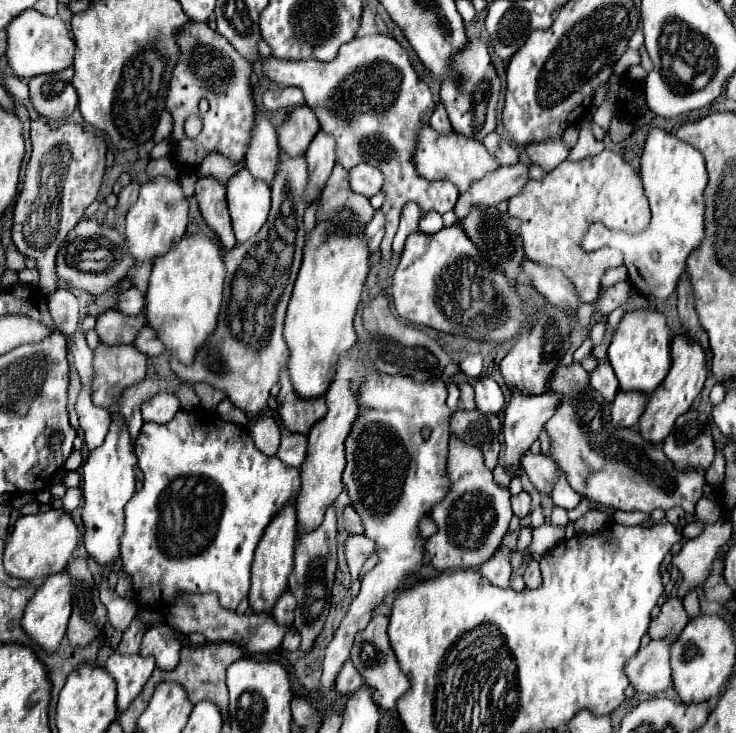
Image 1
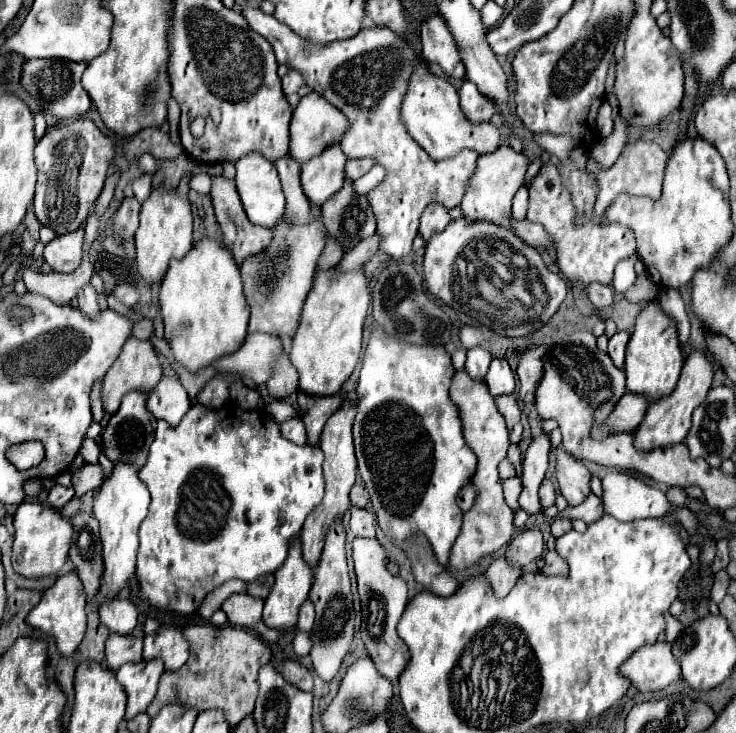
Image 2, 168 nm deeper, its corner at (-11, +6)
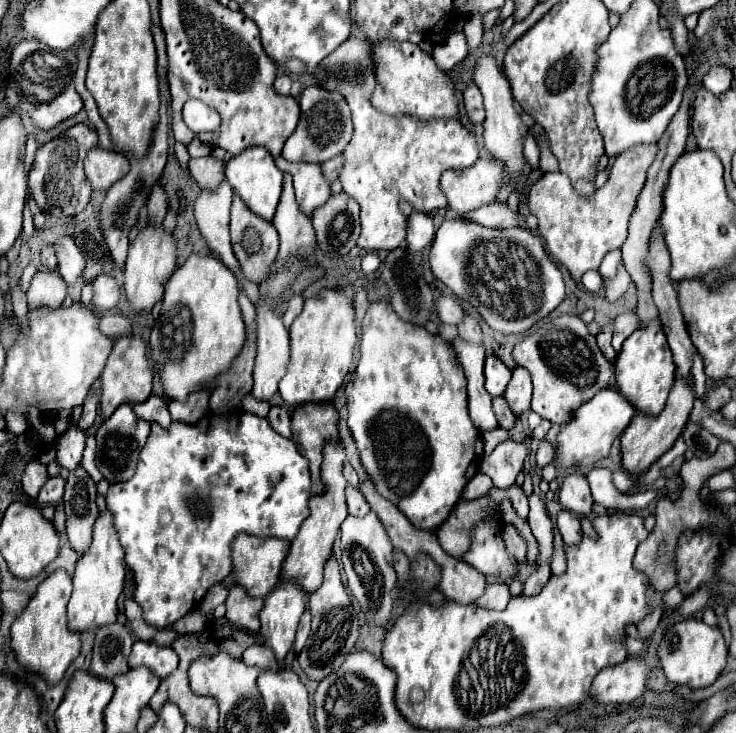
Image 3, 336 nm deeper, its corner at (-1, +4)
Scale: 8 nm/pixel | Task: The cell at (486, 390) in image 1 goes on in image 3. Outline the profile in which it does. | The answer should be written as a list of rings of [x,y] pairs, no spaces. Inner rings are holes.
[[[488,356],[484,374],[486,374],[486,390],[492,394],[492,398],[502,396],[506,386],[508,386],[508,382],[510,382],[510,376],[512,376],[508,366],[500,358]]]

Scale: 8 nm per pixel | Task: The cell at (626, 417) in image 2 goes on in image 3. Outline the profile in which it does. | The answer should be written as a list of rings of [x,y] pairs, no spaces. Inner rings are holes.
[[[606,388],[606,390],[600,390],[598,394],[594,394],[590,400],[586,400],[582,406],[578,406],[574,410],[572,418],[558,432],[558,436],[556,436],[558,466],[576,470],[578,466],[592,466],[594,462],[606,458],[610,454],[612,442],[630,424],[634,412],[636,412],[634,406],[614,388]]]

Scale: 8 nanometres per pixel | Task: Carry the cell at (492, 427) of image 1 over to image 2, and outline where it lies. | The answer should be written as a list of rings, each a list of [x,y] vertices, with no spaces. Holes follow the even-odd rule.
[[[512,394],[508,396],[498,396],[496,398],[496,408],[506,420],[506,428],[510,432],[510,444],[518,444],[522,436],[522,424],[520,424],[520,408],[518,402]]]

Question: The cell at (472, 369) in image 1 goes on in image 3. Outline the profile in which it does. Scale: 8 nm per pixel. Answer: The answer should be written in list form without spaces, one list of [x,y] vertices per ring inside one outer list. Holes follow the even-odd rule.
[[[440,294],[436,300],[436,312],[444,324],[460,324],[464,310],[452,294]]]

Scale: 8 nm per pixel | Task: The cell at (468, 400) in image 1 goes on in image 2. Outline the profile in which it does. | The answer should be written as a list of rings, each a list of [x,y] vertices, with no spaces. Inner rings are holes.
[[[472,348],[468,350],[468,360],[466,360],[466,370],[472,380],[482,380],[488,372],[488,364],[492,362],[492,354],[484,348]]]

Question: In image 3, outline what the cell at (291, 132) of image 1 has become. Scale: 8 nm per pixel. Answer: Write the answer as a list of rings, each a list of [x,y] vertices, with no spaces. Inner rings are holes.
[[[314,84],[302,92],[300,108],[302,108],[302,114],[300,114],[298,128],[286,140],[282,156],[288,162],[322,164],[322,162],[342,154],[342,150],[346,148],[346,144],[350,142],[350,136],[352,136],[352,116],[350,116],[346,98],[340,92],[332,92],[332,90],[326,90],[318,84]]]

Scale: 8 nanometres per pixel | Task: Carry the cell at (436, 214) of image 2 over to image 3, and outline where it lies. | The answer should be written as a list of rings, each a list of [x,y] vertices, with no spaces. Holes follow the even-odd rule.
[[[414,212],[408,218],[408,250],[410,252],[422,252],[426,246],[432,244],[436,234],[436,226],[432,222],[432,218],[424,212]]]

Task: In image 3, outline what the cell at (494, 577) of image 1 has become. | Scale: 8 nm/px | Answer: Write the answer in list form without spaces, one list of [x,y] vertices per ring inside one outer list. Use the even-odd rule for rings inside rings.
[[[490,584],[486,588],[486,594],[482,598],[478,598],[476,604],[480,608],[488,608],[488,610],[504,610],[508,600],[510,600],[510,590],[506,584]]]

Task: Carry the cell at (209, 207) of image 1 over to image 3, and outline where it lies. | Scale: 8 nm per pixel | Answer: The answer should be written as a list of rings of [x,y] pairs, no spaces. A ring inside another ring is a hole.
[[[234,196],[232,202],[232,216],[230,216],[230,234],[232,234],[232,246],[234,246],[234,254],[242,266],[242,272],[248,280],[260,284],[268,278],[270,268],[274,266],[276,254],[278,254],[278,232],[274,228],[272,222],[252,214],[248,210],[248,206],[242,202],[242,198]]]

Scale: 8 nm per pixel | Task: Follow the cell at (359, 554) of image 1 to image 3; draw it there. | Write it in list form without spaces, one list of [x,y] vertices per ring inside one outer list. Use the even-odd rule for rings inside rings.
[[[348,484],[348,488],[346,488],[346,500],[348,500],[348,514],[366,514],[366,510],[370,510],[360,488],[356,488],[352,484]]]

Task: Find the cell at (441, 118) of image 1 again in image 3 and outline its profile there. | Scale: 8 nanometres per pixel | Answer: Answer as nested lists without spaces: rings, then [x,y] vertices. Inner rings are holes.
[[[452,32],[448,38],[446,38],[446,44],[438,44],[434,48],[434,60],[438,64],[440,70],[448,72],[456,62],[464,60],[468,54],[466,50],[466,38],[464,38],[464,32]]]

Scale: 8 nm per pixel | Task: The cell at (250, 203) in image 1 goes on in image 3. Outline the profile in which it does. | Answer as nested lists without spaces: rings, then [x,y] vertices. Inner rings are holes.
[[[252,146],[252,148],[246,148],[242,154],[236,154],[226,164],[226,180],[254,214],[258,214],[264,220],[274,218],[276,206],[280,202],[280,194],[282,194],[284,172],[274,164],[274,158],[270,156],[268,150],[264,150],[262,146]]]

